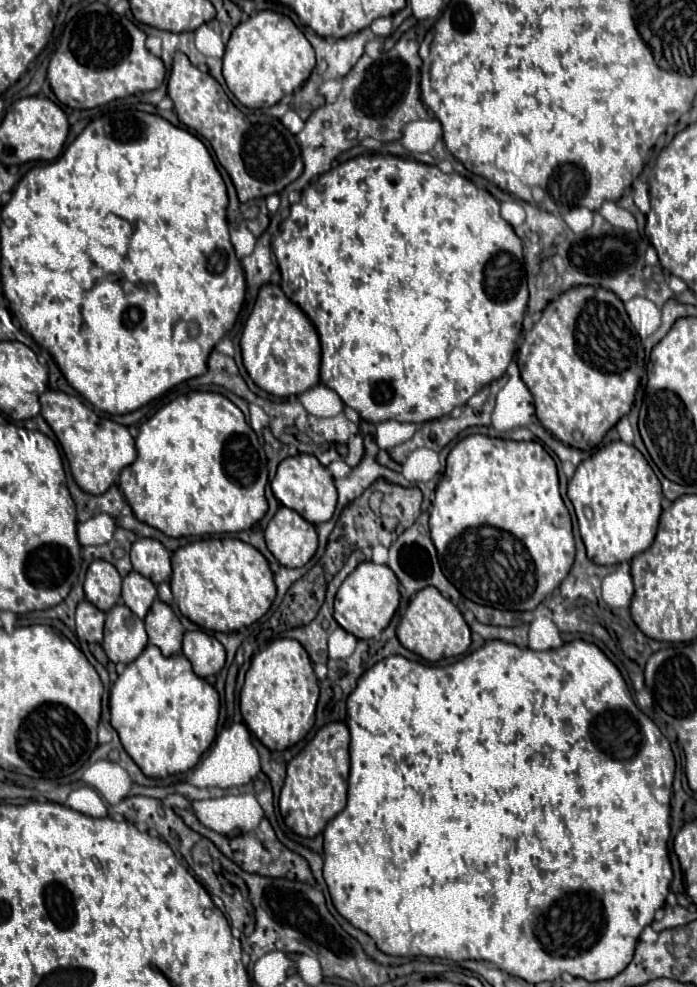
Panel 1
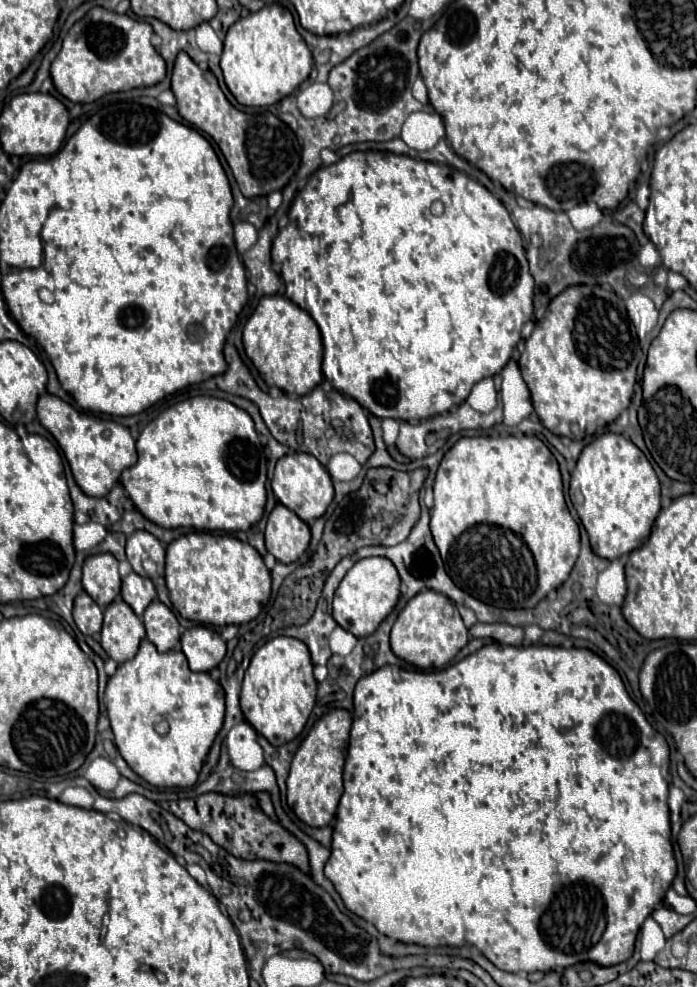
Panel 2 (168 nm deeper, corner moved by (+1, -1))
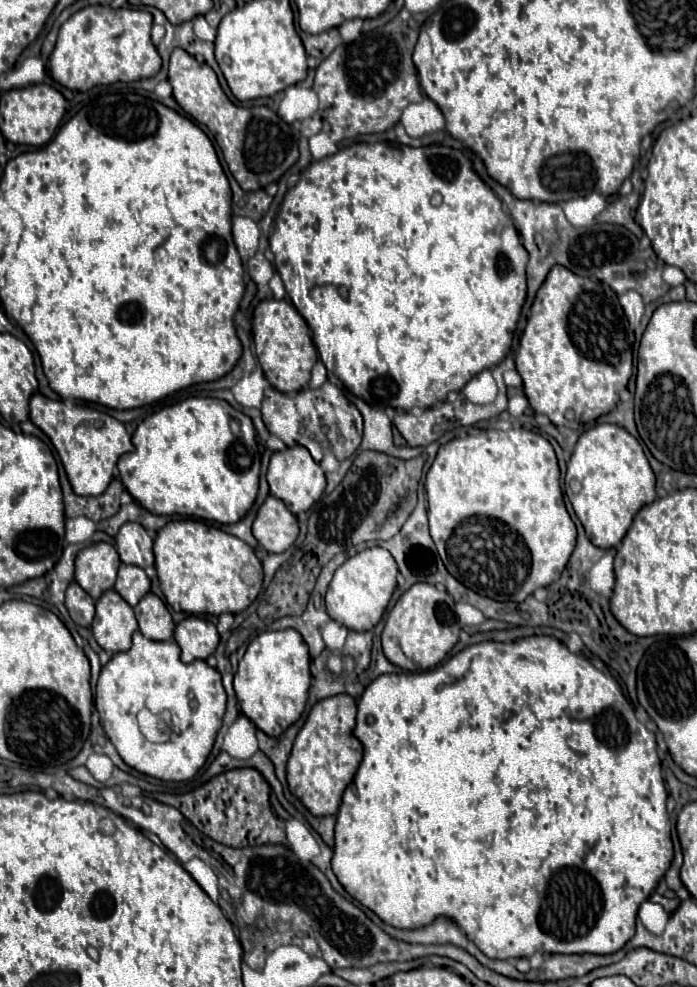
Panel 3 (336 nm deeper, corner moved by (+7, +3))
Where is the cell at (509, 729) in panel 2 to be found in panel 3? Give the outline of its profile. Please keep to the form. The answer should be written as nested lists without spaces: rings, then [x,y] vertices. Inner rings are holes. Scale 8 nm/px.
[[[529,636],[515,642],[467,646],[447,662],[421,674],[383,674],[365,688],[357,708],[355,736],[363,744],[363,762],[347,786],[337,812],[331,860],[337,880],[353,898],[395,928],[421,928],[437,916],[449,916],[485,956],[497,960],[529,958],[535,952],[613,954],[633,938],[637,910],[667,872],[673,860],[673,842],[671,822],[665,810],[667,788],[655,752],[655,734],[635,718],[631,704],[613,676],[597,670],[585,656],[569,652],[551,636]]]

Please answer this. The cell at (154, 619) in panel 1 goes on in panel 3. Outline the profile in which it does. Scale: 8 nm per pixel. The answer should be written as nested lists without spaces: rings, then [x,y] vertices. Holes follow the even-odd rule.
[[[153,592],[145,594],[137,608],[135,608],[135,616],[139,622],[139,630],[145,638],[149,640],[171,640],[173,638],[173,630],[175,630],[175,622],[167,610],[167,606],[163,604],[163,600],[159,596],[155,596]]]

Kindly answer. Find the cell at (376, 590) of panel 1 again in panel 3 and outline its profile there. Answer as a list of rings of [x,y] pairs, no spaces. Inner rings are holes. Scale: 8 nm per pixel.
[[[379,546],[365,548],[335,570],[325,594],[327,614],[335,622],[343,624],[347,630],[371,630],[381,620],[393,596],[393,590],[397,586],[397,574],[397,564],[391,552]]]

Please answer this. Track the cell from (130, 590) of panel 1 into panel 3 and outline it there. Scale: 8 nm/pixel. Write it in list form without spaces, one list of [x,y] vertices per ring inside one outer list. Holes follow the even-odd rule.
[[[121,564],[117,582],[115,582],[115,590],[121,594],[121,598],[129,606],[137,606],[137,602],[149,592],[149,578],[145,570],[141,570],[139,566]]]

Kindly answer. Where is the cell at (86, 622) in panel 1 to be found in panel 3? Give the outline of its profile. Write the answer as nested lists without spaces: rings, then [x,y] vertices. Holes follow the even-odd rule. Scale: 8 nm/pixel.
[[[77,582],[69,584],[69,588],[67,588],[65,606],[67,606],[73,622],[77,622],[79,626],[91,628],[91,622],[95,616],[95,602]]]

